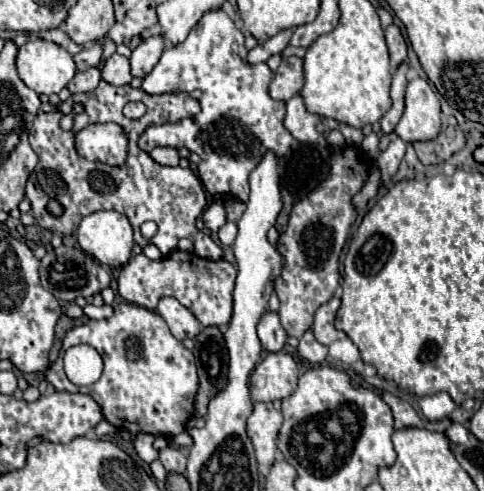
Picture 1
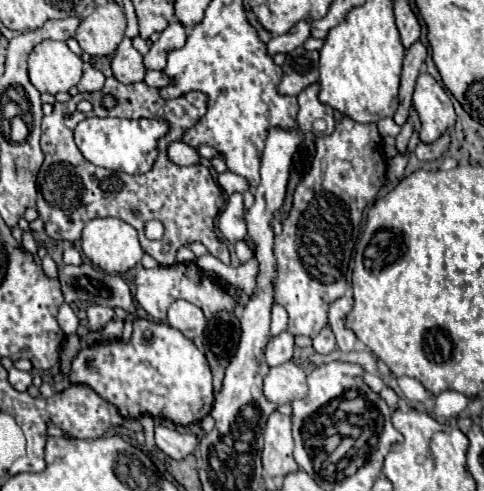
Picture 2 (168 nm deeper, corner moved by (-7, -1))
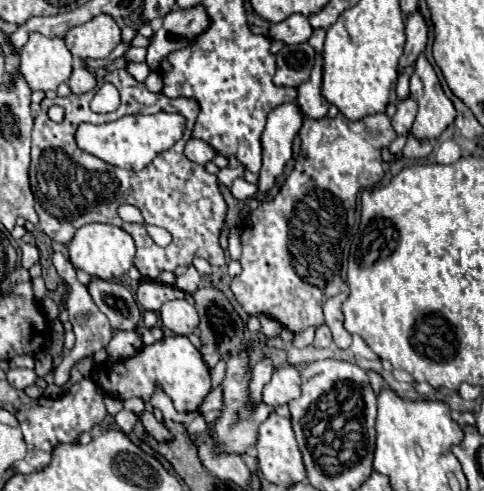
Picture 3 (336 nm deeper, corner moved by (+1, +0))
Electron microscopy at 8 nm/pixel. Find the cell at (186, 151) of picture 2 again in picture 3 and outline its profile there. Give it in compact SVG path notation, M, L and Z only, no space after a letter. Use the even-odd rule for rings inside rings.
M190 139L188 143L186 143L186 157L190 159L190 161L196 161L196 163L208 163L208 161L212 161L214 157L218 155L218 151L212 147L212 145L208 145L208 143L204 143L202 139Z

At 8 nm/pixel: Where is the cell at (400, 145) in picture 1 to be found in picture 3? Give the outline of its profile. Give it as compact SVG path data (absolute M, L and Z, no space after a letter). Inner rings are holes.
M406 97L404 101L396 103L396 115L392 117L392 125L398 135L408 135L412 123L414 123L414 117L416 117L416 109L418 109L418 105L412 97Z

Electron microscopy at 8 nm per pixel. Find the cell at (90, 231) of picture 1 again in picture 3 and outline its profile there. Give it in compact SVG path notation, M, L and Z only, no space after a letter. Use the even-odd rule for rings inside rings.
M90 223L76 231L74 239L68 245L70 263L74 269L82 269L92 277L112 281L128 273L128 269L134 263L134 239L114 225L102 225L102 223Z

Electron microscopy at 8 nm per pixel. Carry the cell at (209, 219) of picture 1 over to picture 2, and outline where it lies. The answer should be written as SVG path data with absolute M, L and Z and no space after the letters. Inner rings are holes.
M232 194L218 216L218 228L228 242L236 242L246 238L246 222L244 222L244 206L242 194Z

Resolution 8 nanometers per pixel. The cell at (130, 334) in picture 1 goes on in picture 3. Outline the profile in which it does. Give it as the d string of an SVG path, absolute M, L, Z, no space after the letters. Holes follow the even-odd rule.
M166 335L162 341L158 341L154 345L142 347L134 357L116 363L116 377L114 377L112 367L114 365L110 365L110 363L98 365L96 383L108 395L112 395L112 397L116 397L120 401L124 401L128 397L140 397L144 401L150 401L150 397L154 393L154 385L160 383L162 389L174 401L174 407L178 411L182 411L182 413L190 413L190 411L198 411L200 403L204 401L204 397L212 389L208 365L204 363L200 351L190 343L188 337Z

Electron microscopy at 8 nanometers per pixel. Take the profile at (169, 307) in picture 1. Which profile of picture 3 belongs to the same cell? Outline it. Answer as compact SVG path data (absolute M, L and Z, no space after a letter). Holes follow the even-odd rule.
M174 299L162 305L160 321L176 335L190 335L198 327L198 313L190 299Z

